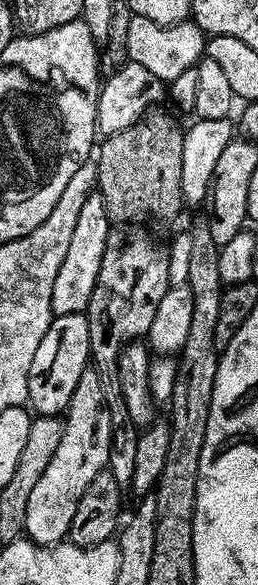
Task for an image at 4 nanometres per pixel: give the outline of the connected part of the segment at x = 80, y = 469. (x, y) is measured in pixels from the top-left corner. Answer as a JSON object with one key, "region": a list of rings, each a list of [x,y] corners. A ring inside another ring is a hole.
{"region":[[[91,367],[82,371],[62,420],[64,430],[58,451],[54,451],[54,459],[50,459],[46,471],[42,471],[42,479],[38,479],[26,502],[23,536],[35,545],[58,545],[67,538],[70,519],[74,519],[82,491],[90,487],[94,475],[105,472],[108,464],[113,428],[99,371]]]}

